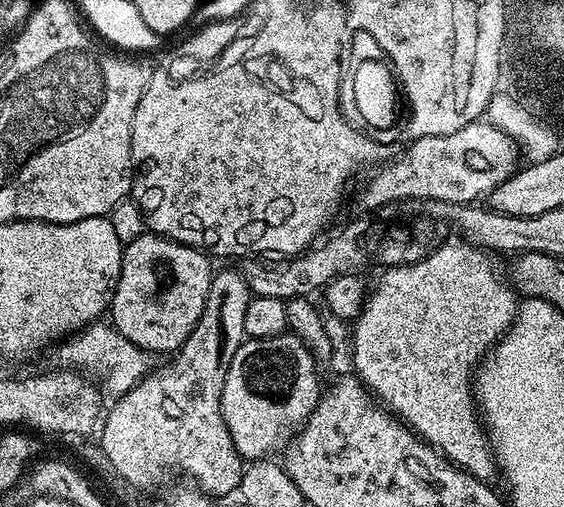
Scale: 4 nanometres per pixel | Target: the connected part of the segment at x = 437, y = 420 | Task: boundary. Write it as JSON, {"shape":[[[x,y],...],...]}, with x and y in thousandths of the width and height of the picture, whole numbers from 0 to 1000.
{"shape":[[[801,467],[748,515],[676,533],[674,552],[661,566],[658,560],[624,653],[622,730],[631,746],[764,882],[832,937],[860,949],[881,943],[883,923],[837,775],[837,751],[851,710],[908,645],[918,611],[917,576],[879,536],[872,511],[856,487]]]}

